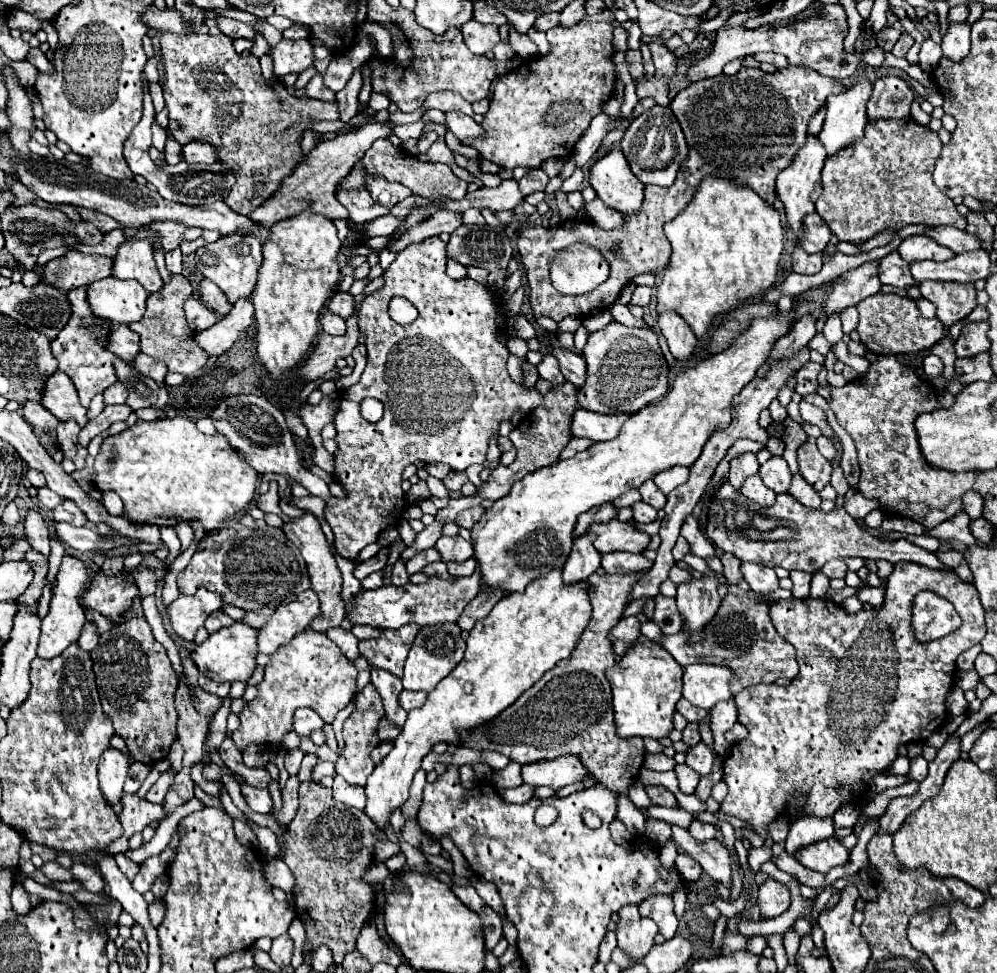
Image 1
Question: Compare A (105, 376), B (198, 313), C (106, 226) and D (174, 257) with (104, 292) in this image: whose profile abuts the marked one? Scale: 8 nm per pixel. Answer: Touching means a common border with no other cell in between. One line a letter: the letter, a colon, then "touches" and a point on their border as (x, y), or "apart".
A: touches (93, 310)
B: apart
C: apart
D: apart

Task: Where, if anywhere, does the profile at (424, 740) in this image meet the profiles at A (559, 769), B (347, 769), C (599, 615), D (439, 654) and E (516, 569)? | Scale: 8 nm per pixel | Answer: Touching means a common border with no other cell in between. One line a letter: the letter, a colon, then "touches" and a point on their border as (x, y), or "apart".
A: apart
B: touches (368, 776)
C: touches (544, 673)
D: touches (452, 669)
E: touches (543, 576)

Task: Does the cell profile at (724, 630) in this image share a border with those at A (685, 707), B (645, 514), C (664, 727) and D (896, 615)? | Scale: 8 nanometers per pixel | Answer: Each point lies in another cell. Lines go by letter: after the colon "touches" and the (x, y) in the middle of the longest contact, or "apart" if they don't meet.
A: apart
B: apart
C: touches (670, 654)
D: touches (784, 640)

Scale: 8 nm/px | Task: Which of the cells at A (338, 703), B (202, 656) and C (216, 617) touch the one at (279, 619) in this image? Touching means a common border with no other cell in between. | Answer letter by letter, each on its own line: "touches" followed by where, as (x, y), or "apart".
A: touches (290, 640)
B: touches (257, 640)
C: apart

